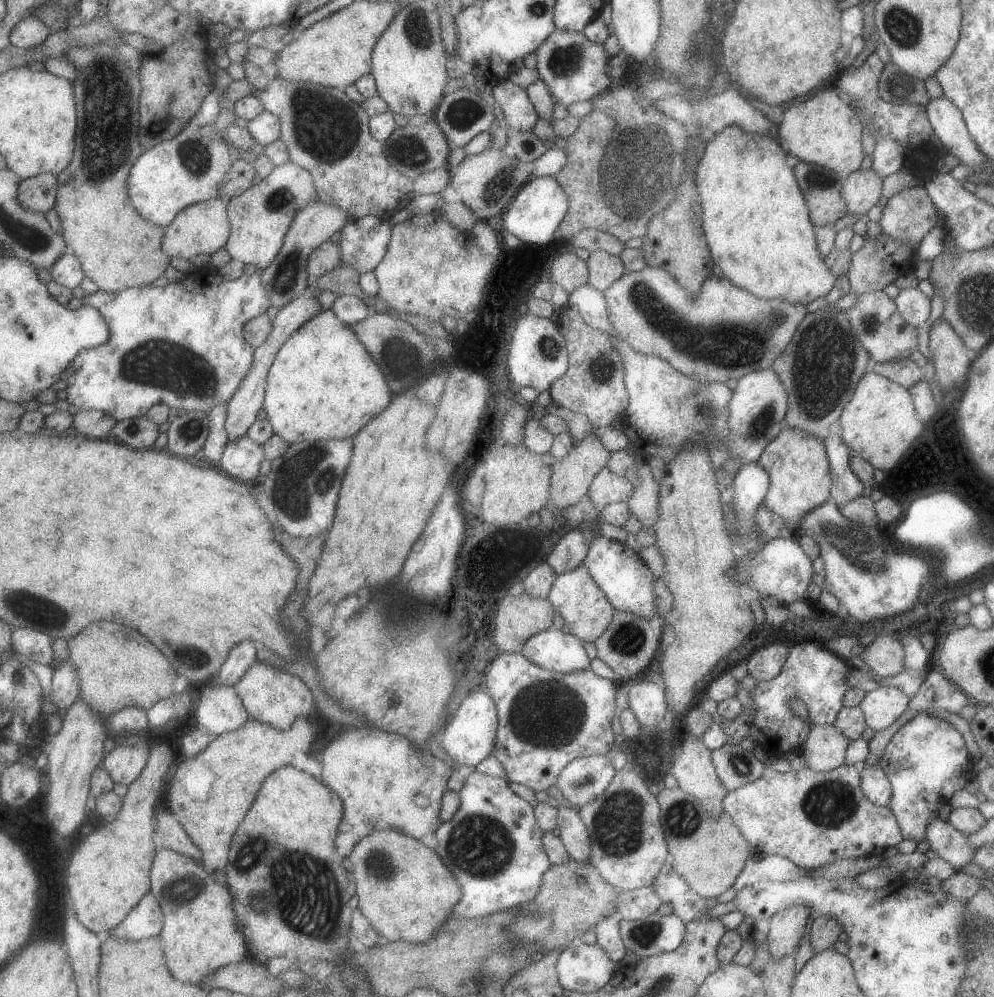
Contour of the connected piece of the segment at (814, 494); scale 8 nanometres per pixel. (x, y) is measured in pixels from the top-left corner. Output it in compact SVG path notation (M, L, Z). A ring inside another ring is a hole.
M784 426L778 438L772 440L762 452L759 464L770 478L764 506L795 531L800 528L806 512L831 501L832 476L822 439Z

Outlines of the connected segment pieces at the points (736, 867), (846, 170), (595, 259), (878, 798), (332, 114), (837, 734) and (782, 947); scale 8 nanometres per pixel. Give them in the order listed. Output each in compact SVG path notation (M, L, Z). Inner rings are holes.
M664 788L657 797L662 814L660 824L672 854L674 871L686 880L689 888L701 898L721 898L729 891L755 853L738 826L724 811L714 820L693 795L678 788Z
M820 88L806 102L798 102L784 112L779 124L780 144L793 160L808 162L838 173L844 180L861 168L865 157L862 122L857 113L840 100L837 88Z
M592 252L588 258L589 284L603 293L626 272L619 256L606 252Z
M878 764L861 765L862 776L862 790L872 804L877 806L889 807L890 800L892 800L892 786Z
M276 76L263 90L256 89L254 96L282 120L282 140L290 148L292 161L313 173L320 200L338 204L353 220L369 215L391 220L394 212L408 208L417 196L415 180L388 160L386 144L373 134L371 115L344 91Z
M833 724L813 726L802 746L801 758L808 762L808 769L828 772L845 764L850 742Z
M797 905L781 909L772 917L766 942L774 960L794 953L794 948L806 934L806 924L812 915L808 906Z

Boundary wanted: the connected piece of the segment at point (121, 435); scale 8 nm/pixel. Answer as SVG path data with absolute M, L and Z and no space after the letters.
M147 415L119 421L113 438L135 449L149 449L156 446L160 434L160 425Z

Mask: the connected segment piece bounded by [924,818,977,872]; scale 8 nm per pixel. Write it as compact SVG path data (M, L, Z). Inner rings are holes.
M934 818L926 828L924 840L930 849L937 852L938 856L954 866L954 869L962 871L964 866L973 863L976 848L968 842L968 835L956 830L950 822L944 822L940 818Z

